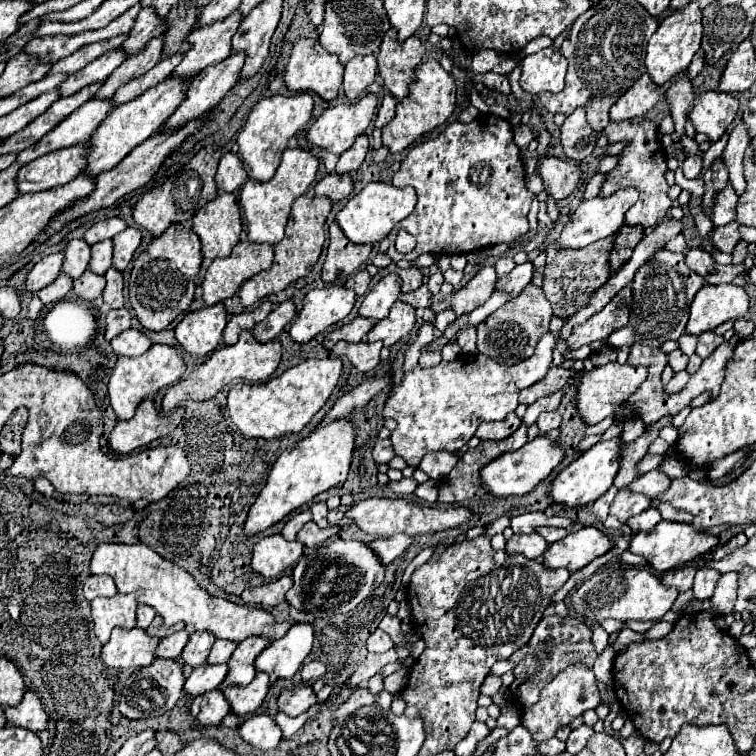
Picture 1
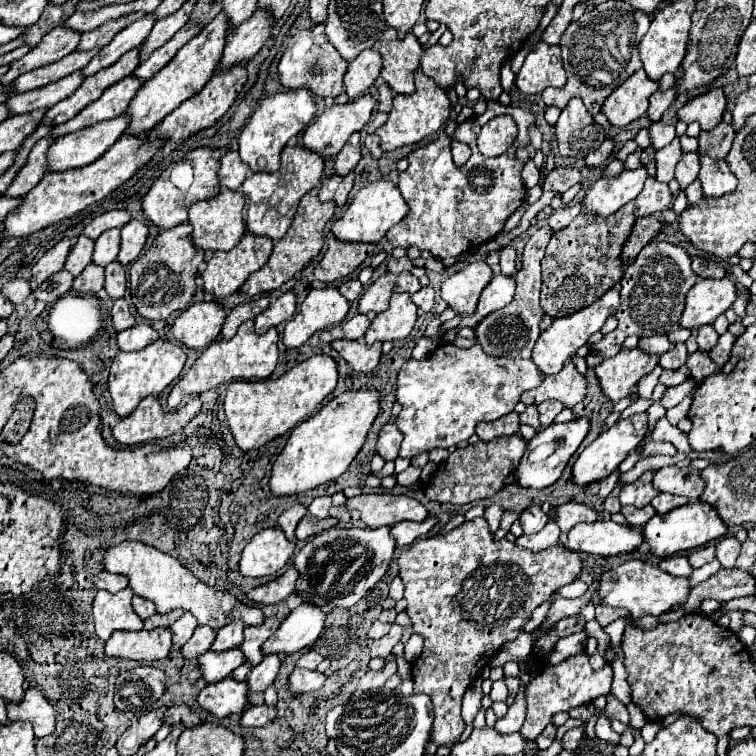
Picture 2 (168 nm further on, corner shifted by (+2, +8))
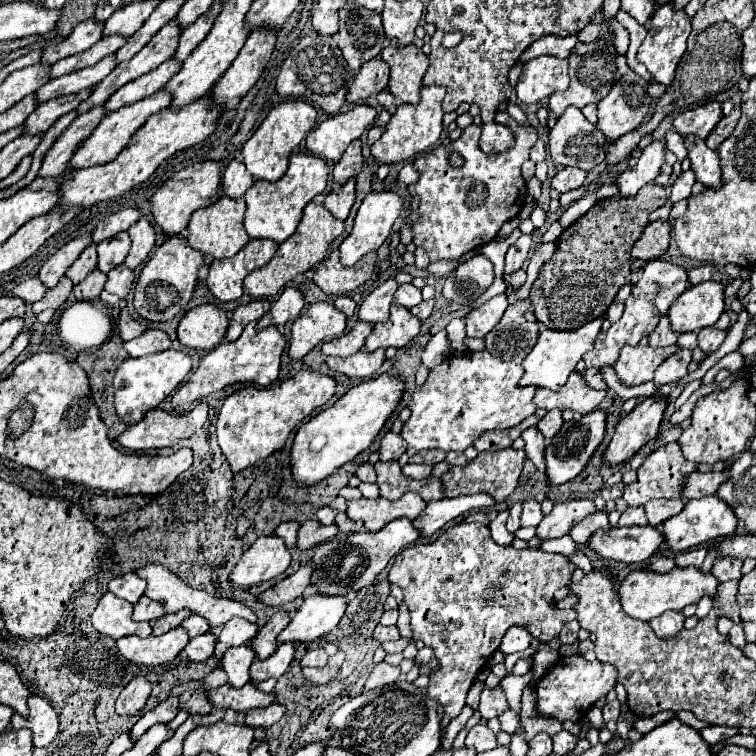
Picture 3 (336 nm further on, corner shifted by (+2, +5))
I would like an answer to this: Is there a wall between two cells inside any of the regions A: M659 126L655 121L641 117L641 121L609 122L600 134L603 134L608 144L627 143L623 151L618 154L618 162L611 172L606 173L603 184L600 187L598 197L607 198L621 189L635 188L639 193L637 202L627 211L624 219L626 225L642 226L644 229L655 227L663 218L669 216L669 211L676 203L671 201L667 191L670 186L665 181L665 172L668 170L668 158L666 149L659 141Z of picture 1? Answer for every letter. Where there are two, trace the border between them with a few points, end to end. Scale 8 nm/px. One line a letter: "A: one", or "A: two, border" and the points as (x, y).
A: one

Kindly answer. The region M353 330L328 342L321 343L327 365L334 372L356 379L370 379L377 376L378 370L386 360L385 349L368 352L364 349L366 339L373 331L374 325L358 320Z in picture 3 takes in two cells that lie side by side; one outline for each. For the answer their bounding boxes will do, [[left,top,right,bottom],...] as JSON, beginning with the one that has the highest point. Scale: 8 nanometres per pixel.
[[321,320,374,357],[326,349,386,379]]

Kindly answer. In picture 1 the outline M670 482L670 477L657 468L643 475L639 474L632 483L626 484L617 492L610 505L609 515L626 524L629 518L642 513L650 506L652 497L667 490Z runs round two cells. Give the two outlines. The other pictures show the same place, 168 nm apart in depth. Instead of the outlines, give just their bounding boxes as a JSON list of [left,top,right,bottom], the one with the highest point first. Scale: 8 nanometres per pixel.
[[624,469,671,497],[609,489,651,523]]

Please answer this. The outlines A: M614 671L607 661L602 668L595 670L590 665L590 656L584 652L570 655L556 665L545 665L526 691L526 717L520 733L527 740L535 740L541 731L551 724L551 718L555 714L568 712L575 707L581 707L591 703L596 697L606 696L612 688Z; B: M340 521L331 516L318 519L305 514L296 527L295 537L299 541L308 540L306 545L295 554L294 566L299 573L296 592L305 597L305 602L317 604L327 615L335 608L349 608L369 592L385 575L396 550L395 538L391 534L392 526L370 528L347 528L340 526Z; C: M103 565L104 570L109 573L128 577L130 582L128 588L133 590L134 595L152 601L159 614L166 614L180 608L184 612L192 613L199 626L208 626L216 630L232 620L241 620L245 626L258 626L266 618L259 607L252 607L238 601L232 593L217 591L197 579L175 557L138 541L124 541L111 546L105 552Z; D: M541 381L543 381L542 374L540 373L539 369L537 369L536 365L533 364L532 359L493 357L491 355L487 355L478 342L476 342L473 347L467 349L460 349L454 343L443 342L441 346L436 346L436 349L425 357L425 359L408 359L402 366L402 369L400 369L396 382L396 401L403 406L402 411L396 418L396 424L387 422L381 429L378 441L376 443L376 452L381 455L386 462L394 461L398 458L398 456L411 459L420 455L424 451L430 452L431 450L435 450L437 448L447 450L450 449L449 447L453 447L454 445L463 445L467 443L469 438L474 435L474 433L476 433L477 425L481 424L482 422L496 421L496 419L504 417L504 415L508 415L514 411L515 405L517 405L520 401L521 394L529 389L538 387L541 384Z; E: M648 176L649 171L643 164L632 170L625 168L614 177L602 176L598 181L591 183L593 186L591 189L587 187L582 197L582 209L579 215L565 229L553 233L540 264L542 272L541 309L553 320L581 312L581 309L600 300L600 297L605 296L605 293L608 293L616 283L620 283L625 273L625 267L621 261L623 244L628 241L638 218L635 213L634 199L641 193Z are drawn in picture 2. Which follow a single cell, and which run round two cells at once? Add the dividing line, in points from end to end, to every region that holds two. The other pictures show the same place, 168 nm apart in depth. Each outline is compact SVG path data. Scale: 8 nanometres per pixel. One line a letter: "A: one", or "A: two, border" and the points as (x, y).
A: one
B: two, border (338, 525), (318, 532), (307, 539)
C: one
D: two, border (396, 424), (396, 427), (403, 435), (398, 455)
E: two, border (633, 201), (626, 202), (614, 212), (604, 216), (581, 212)

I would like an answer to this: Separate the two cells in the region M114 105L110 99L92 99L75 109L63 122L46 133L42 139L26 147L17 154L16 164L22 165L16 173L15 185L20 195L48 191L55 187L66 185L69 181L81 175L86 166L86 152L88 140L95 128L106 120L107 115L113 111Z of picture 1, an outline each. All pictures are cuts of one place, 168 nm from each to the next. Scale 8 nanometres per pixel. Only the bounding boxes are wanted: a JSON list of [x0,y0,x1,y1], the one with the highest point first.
[[16,99,113,165],[15,144,89,195]]

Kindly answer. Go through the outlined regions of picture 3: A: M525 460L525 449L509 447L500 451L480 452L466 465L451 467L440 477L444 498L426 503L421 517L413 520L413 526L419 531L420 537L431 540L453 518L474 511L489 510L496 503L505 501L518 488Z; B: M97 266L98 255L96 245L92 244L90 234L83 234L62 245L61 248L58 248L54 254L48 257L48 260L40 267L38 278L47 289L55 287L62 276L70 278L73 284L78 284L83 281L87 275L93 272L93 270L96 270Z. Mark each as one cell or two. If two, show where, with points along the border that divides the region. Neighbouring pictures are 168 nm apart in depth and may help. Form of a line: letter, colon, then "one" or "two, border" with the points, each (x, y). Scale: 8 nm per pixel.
A: two, border (444, 497), (483, 492), (488, 494), (495, 503)
B: two, border (91, 244), (74, 260), (66, 270), (66, 275)

